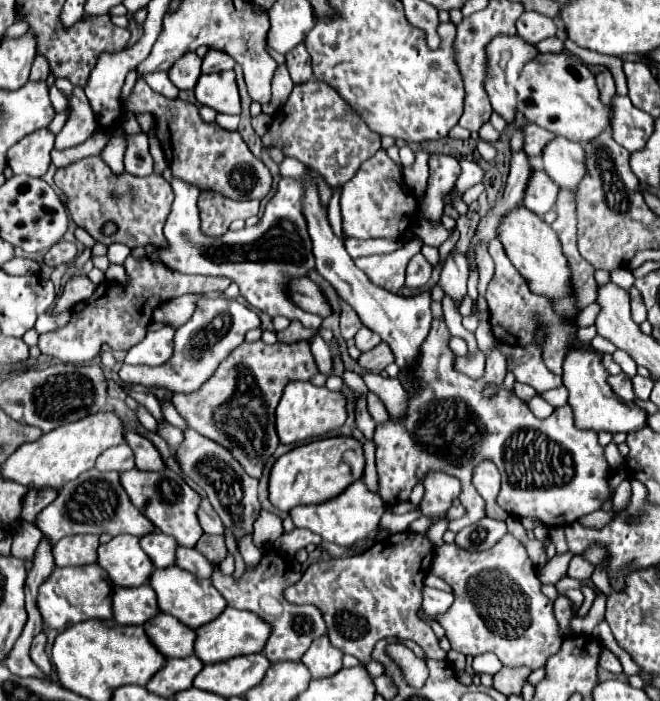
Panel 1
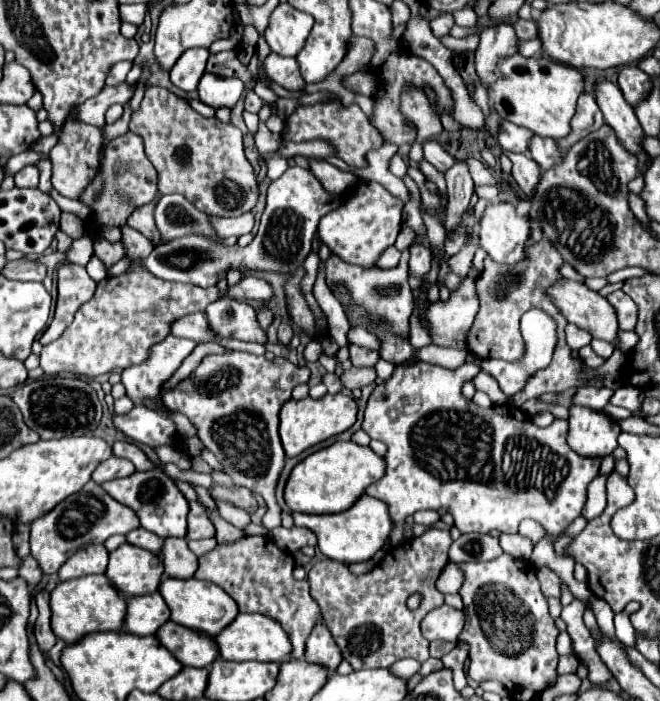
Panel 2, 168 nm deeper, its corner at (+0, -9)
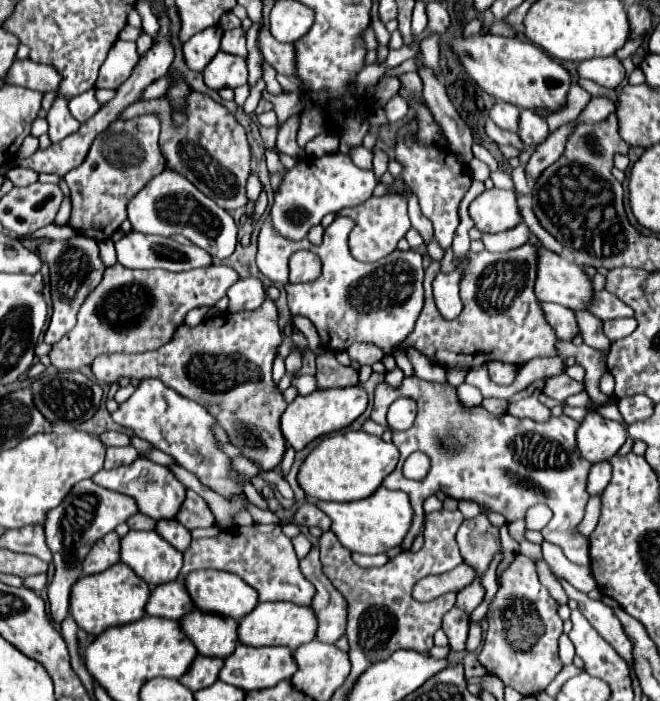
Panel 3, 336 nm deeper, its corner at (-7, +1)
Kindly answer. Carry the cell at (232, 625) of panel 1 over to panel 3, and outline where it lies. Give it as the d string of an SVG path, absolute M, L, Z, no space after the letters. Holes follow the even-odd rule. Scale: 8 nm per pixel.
M262 602L248 616L238 622L240 644L262 648L262 646L288 646L290 650L312 642L316 636L316 616L310 608L300 608L292 602Z

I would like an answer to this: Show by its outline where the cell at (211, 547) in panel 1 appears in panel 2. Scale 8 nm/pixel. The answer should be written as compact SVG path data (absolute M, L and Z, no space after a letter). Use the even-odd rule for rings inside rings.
M209 538L209 540L191 540L189 542L189 548L191 548L191 552L193 554L197 554L197 556L201 556L201 554L205 554L205 552L209 552L209 550L213 550L217 546L217 540L215 538Z

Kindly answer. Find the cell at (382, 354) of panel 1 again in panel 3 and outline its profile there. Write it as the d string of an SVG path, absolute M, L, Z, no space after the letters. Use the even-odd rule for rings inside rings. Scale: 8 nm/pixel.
M324 352L316 358L318 388L346 388L358 384L358 370L342 366L332 352Z

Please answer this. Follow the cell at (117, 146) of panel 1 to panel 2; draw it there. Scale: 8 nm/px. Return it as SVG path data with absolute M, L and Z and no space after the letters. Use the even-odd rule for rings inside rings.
M129 226L121 228L121 232L123 232L126 254L133 262L131 272L119 278L109 276L101 280L97 284L95 296L77 310L73 324L63 332L63 336L43 346L41 368L45 374L75 372L75 374L83 374L89 378L97 378L113 370L125 370L149 358L151 346L165 340L175 320L187 314L193 314L193 312L203 312L207 304L223 296L239 298L239 300L243 298L245 300L269 300L273 296L273 290L267 284L267 296L257 298L259 278L255 276L243 276L235 286L229 286L227 292L221 292L217 286L209 286L209 288L193 286L201 280L191 280L189 284L159 280L141 266L141 260L154 248L152 243L141 232Z

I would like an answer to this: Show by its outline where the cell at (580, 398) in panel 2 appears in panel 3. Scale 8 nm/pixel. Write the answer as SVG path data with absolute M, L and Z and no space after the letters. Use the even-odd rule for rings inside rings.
M568 374L552 376L546 380L546 386L544 386L544 394L548 394L550 398L554 398L558 402L564 402L568 396L578 394L582 390L584 390L584 382L572 380Z

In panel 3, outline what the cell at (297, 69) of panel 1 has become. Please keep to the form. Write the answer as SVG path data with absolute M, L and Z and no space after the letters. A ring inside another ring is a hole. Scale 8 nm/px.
M264 26L260 32L260 46L266 62L284 76L296 76L296 50L294 44L278 42Z

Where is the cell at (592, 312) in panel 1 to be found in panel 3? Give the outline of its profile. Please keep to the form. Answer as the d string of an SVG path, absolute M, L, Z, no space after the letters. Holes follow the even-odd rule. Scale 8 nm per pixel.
M542 304L544 314L548 314L548 322L552 322L552 328L556 328L556 334L564 342L572 342L580 334L580 326L576 322L576 314L564 306L558 304Z

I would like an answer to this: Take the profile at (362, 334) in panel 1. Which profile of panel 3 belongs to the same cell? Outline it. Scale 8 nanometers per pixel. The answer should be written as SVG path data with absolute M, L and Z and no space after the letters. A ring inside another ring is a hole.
M358 342L358 344L352 344L348 348L348 354L352 360L358 360L360 364L366 364L366 366L372 366L374 362L380 362L384 352L382 348L378 348L376 344L370 344L370 342Z

